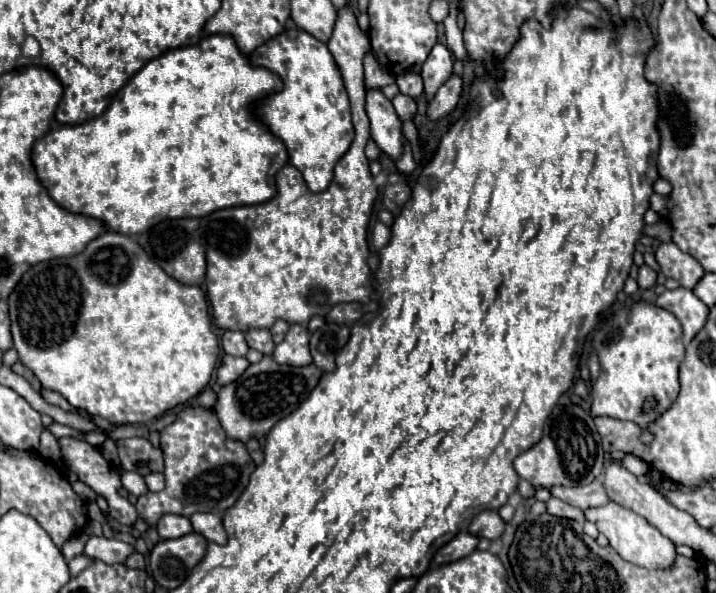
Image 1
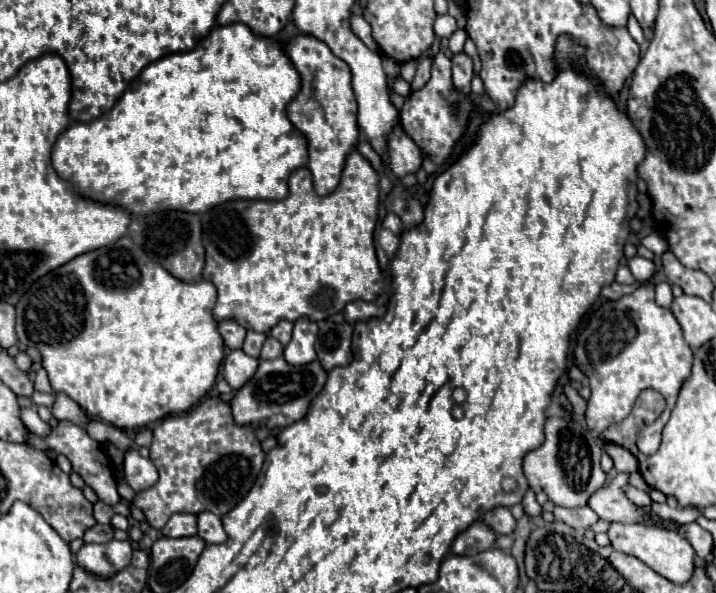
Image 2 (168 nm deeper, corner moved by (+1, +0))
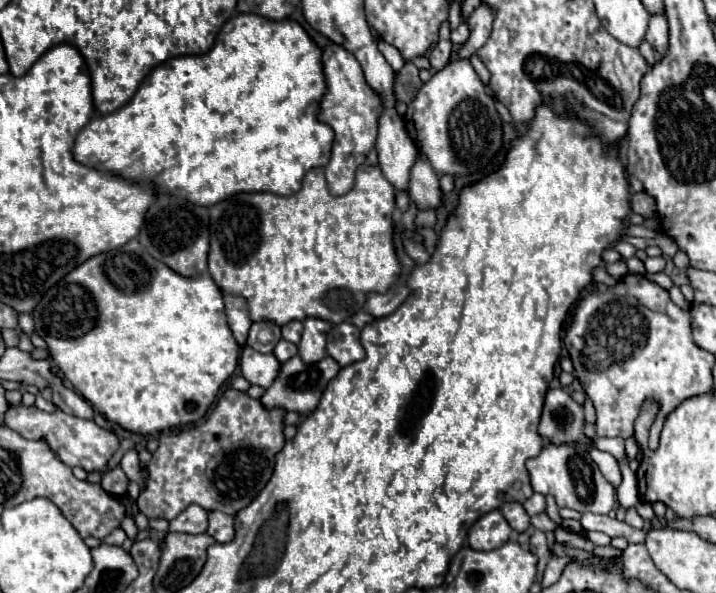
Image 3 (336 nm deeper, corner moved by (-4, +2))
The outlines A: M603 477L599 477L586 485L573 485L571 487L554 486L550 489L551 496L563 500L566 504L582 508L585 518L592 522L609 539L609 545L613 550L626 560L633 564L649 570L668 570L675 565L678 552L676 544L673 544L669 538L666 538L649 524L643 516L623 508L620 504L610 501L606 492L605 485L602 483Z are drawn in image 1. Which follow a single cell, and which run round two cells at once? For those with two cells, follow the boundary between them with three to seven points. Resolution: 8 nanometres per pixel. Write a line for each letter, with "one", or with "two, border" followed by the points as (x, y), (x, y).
A: two, border (610, 501), (596, 507), (583, 510)

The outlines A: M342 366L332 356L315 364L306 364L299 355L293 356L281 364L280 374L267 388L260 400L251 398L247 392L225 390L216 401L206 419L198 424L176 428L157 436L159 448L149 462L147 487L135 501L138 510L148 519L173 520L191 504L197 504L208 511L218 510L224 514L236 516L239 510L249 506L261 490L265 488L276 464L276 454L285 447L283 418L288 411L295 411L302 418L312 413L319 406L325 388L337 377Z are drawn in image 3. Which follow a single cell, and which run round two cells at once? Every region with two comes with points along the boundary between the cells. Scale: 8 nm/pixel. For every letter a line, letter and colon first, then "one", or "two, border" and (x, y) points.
A: two, border (261, 399), (260, 401), (267, 407), (279, 406), (287, 411)

